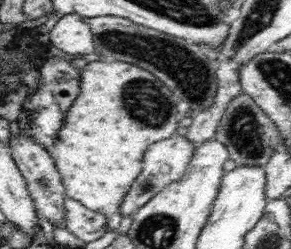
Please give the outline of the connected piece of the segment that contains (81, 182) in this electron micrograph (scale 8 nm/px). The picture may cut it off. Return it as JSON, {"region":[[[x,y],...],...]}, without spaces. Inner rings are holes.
{"region":[[[109,59],[108,61],[103,62],[92,61],[82,69],[82,73],[80,73],[80,93],[78,93],[78,97],[74,101],[72,107],[70,107],[65,124],[63,125],[62,130],[58,133],[57,139],[54,141],[54,148],[49,154],[54,158],[54,164],[56,164],[56,168],[60,173],[67,197],[82,202],[82,205],[88,209],[103,213],[108,220],[108,231],[114,232],[116,228],[119,227],[119,223],[123,218],[120,216],[120,205],[122,205],[122,199],[124,199],[124,195],[128,193],[128,189],[130,189],[134,184],[134,181],[138,178],[138,175],[143,171],[142,157],[144,157],[144,153],[150,148],[150,145],[153,145],[158,141],[169,139],[177,134],[179,121],[182,119],[182,115],[177,111],[176,107],[178,101],[178,97],[176,97],[173,94],[173,91],[170,91],[164,83],[162,83],[157,77],[154,77],[149,71],[146,71],[137,65],[132,65],[125,61],[122,62]]]}

